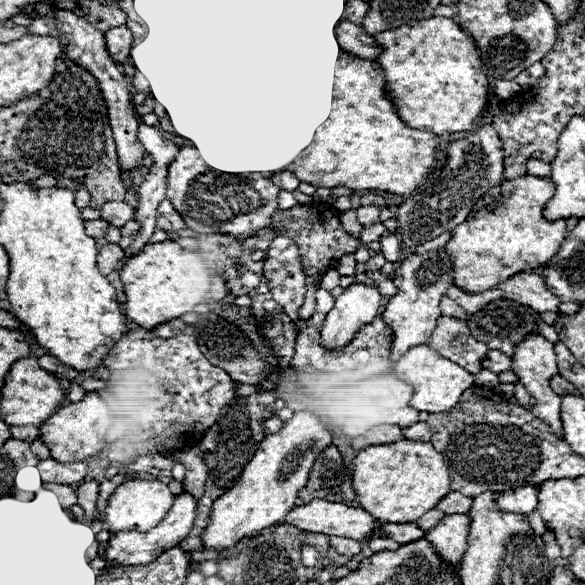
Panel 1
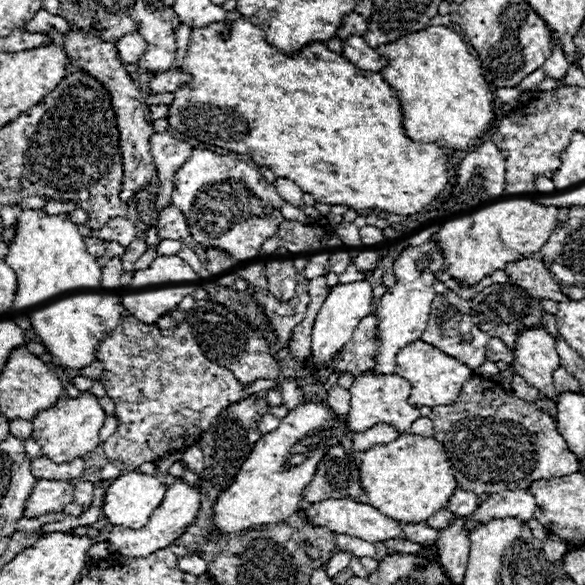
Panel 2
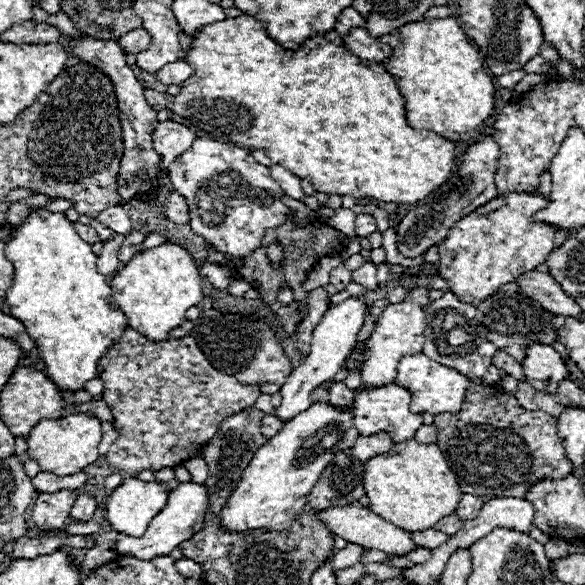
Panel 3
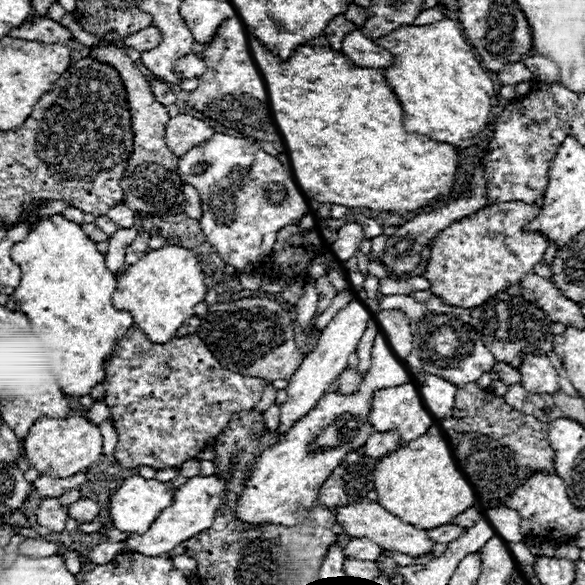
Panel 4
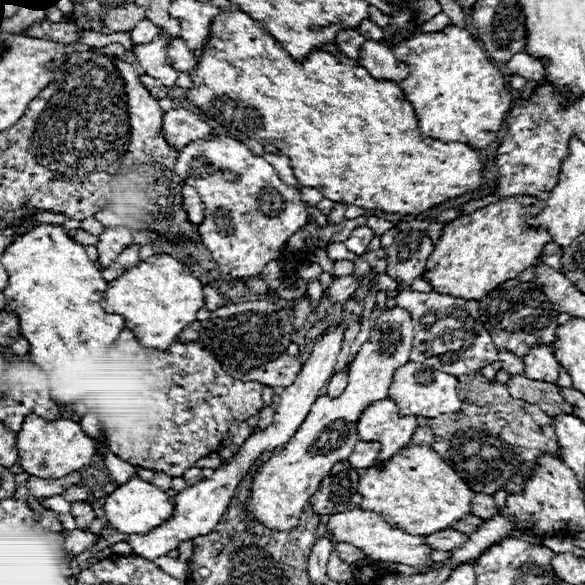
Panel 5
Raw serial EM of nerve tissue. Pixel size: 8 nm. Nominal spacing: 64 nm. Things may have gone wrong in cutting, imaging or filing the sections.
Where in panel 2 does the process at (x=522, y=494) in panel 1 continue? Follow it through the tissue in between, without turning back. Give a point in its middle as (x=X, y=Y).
(x=505, y=505)

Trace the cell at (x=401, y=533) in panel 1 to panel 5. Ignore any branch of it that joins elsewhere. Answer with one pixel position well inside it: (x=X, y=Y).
(x=443, y=541)

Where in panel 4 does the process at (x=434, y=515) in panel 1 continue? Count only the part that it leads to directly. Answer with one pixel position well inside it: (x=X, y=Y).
(x=469, y=518)

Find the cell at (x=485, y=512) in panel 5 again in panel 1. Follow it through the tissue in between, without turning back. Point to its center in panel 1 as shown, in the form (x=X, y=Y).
(x=456, y=503)

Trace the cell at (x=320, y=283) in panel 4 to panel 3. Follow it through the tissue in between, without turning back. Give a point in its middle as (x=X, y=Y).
(x=319, y=299)

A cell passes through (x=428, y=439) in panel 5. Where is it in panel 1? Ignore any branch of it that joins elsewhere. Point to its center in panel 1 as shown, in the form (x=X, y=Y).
(x=419, y=432)

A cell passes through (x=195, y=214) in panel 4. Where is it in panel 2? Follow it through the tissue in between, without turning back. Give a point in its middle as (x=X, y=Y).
(x=173, y=225)

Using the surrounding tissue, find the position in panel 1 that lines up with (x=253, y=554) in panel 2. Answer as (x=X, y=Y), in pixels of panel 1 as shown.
(x=255, y=557)

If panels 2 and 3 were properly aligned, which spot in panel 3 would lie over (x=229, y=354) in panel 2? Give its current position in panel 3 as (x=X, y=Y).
(x=231, y=362)

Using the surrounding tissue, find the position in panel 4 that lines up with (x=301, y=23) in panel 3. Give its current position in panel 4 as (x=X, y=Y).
(x=290, y=28)

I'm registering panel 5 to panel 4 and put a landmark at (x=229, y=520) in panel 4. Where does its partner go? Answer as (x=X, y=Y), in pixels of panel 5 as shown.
(x=225, y=527)

